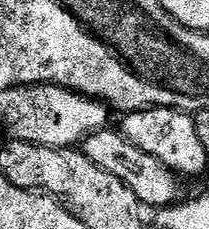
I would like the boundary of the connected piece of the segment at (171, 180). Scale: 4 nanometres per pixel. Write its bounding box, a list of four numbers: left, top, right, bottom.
[82,128,181,208]

